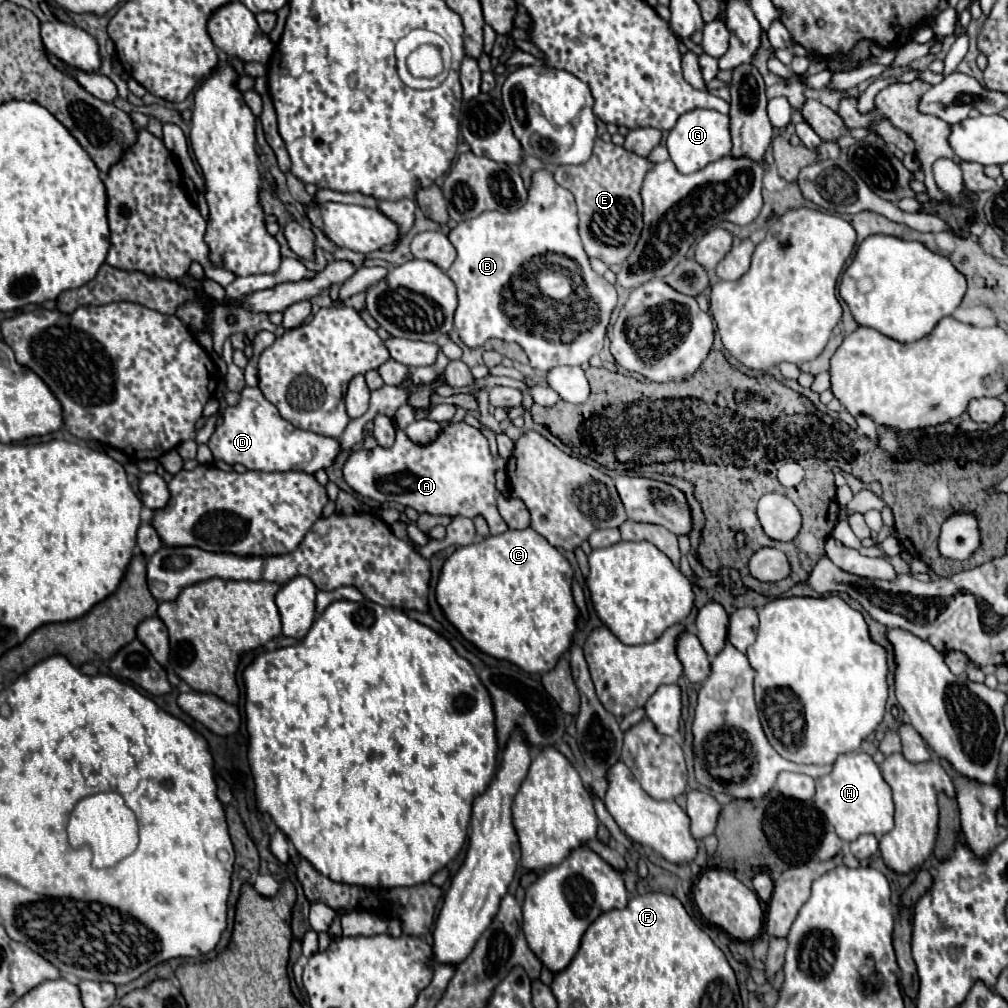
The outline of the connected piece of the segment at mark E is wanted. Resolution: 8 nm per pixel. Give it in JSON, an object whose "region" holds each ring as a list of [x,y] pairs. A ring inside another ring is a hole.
{"region":[[[597,138],[589,162],[579,166],[557,166],[553,170],[555,182],[567,188],[577,200],[579,234],[589,258],[601,258],[607,266],[613,266],[623,264],[635,250],[643,232],[641,184],[651,168],[653,162],[649,158]]]}

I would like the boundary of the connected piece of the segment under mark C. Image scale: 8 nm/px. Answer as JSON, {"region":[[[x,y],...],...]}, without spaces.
{"region":[[[533,528],[507,530],[471,546],[461,546],[445,560],[437,582],[437,602],[463,638],[473,642],[481,652],[507,660],[529,674],[543,674],[553,670],[559,658],[573,646],[579,622],[579,610],[573,602],[571,588],[573,578],[575,570],[571,562],[539,532]]]}

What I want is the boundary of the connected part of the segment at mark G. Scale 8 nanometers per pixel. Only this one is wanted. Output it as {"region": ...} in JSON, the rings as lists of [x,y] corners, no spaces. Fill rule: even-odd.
{"region":[[[695,108],[679,118],[675,128],[667,136],[667,150],[671,160],[675,162],[677,170],[681,174],[691,174],[701,168],[705,168],[709,162],[715,162],[723,156],[729,156],[733,148],[731,142],[731,128],[729,128],[729,116],[721,114],[717,110],[703,110]]]}

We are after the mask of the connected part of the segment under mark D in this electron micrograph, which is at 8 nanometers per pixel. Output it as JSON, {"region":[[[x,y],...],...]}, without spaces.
{"region":[[[245,386],[239,404],[227,406],[223,410],[223,424],[215,428],[207,446],[217,460],[223,460],[227,464],[243,464],[247,470],[261,472],[301,470],[315,474],[317,470],[327,470],[329,466],[333,466],[341,452],[341,440],[299,430],[283,420],[279,410],[275,410],[275,406],[271,406],[271,402],[263,398],[263,392],[257,386]]]}

